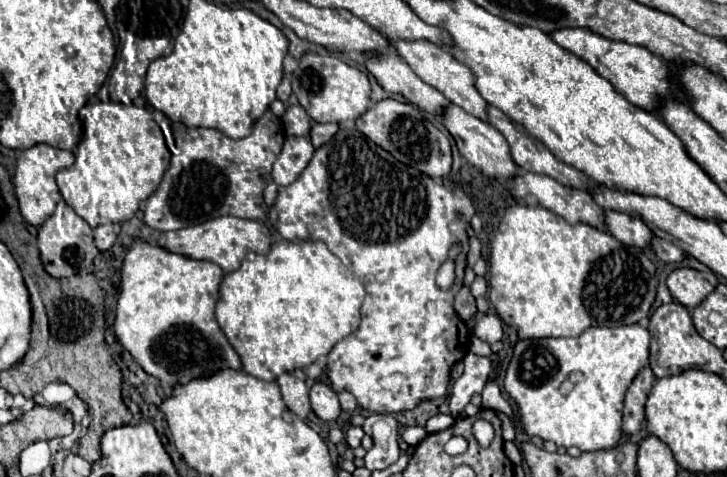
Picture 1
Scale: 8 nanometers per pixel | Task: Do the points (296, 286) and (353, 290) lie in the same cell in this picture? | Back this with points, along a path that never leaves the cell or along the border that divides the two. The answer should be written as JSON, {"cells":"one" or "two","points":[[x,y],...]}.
{"cells":"one","points":[[297,287],[315,283]]}

